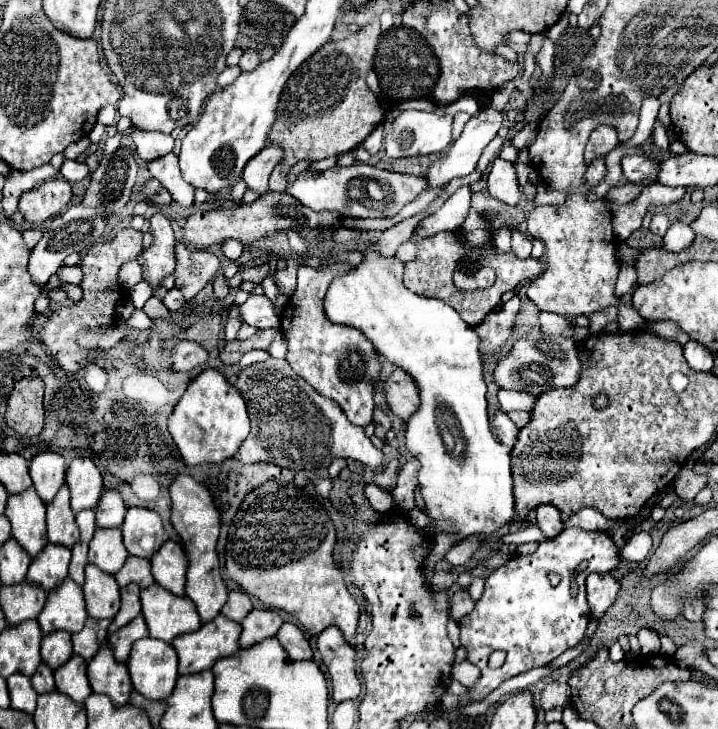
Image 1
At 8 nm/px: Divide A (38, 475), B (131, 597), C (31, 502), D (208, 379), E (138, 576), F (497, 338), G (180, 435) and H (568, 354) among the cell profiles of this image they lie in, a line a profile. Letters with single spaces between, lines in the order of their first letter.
A
B
C
D G
E
F
H

